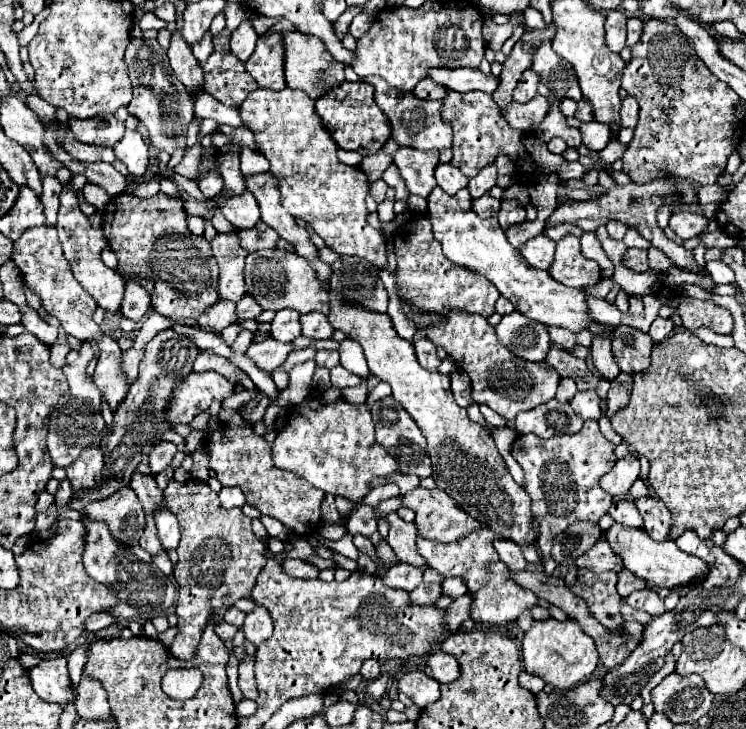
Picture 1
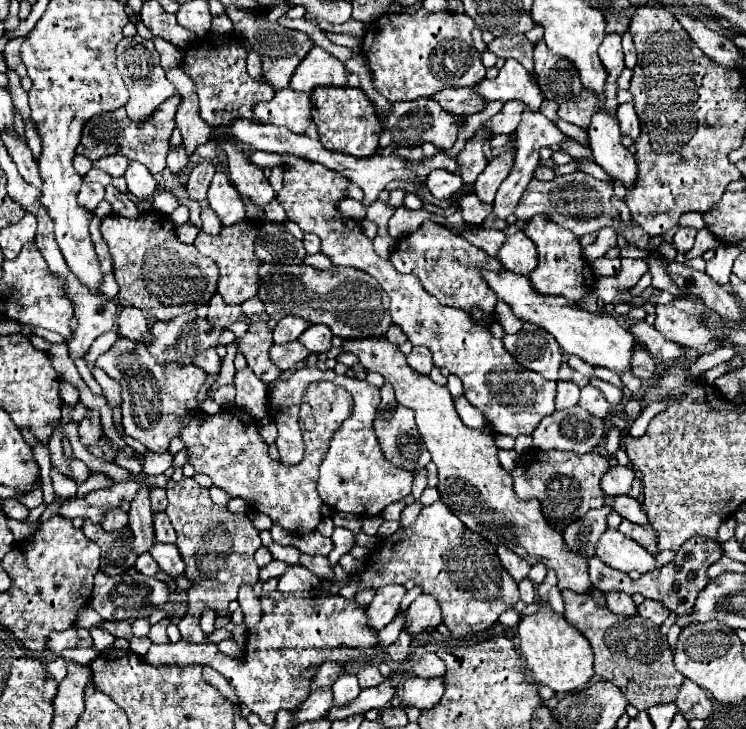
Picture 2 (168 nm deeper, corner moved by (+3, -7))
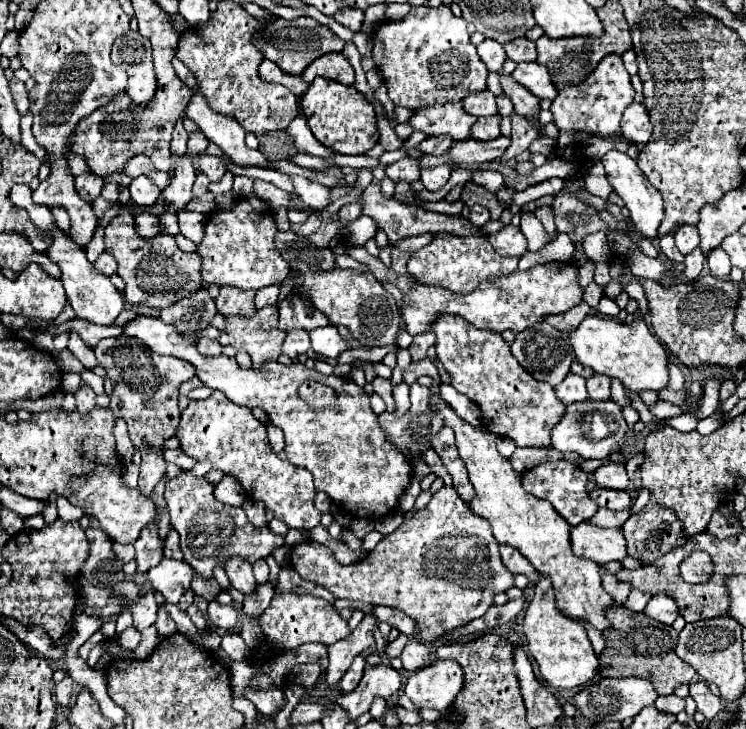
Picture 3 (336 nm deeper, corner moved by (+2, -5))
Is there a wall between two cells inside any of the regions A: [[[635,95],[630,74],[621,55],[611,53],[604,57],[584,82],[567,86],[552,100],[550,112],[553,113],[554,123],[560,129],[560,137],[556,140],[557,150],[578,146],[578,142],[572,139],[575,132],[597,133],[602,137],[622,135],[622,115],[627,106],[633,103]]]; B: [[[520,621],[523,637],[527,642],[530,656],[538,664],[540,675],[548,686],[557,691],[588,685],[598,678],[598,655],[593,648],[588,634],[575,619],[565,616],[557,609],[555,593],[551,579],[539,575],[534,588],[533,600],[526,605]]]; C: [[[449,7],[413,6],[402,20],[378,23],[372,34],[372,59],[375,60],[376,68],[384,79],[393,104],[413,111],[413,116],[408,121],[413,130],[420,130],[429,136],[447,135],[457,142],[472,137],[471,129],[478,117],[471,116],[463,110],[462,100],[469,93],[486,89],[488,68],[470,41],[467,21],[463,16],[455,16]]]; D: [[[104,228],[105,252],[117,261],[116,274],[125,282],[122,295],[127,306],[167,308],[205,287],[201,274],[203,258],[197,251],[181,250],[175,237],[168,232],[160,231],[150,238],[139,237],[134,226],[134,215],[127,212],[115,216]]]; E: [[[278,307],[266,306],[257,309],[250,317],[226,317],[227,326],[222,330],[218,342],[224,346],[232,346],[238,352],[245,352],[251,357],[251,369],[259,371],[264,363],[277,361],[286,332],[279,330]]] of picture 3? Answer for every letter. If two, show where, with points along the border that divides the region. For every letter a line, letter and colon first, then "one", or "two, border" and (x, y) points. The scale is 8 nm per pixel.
A: one
B: one
C: two, border (461, 101), (436, 102), (434, 104), (422, 105), (412, 110)
D: one
E: one

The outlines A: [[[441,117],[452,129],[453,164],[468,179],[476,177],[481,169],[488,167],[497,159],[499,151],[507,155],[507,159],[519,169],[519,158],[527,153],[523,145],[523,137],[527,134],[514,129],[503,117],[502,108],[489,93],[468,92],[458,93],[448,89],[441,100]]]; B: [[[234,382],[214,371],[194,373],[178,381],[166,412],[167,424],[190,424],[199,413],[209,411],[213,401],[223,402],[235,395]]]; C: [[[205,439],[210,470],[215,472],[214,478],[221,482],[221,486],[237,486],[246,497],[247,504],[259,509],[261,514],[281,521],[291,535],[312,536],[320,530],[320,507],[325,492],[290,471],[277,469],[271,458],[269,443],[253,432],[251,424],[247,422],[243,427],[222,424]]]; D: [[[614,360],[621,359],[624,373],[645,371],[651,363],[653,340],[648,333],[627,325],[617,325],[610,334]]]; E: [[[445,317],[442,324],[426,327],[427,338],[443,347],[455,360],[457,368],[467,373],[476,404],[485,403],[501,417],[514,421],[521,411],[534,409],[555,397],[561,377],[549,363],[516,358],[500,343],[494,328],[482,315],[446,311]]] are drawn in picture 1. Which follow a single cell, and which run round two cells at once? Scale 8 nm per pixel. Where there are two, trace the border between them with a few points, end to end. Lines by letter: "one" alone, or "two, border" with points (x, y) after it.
A: one
B: one
C: one
D: one
E: one

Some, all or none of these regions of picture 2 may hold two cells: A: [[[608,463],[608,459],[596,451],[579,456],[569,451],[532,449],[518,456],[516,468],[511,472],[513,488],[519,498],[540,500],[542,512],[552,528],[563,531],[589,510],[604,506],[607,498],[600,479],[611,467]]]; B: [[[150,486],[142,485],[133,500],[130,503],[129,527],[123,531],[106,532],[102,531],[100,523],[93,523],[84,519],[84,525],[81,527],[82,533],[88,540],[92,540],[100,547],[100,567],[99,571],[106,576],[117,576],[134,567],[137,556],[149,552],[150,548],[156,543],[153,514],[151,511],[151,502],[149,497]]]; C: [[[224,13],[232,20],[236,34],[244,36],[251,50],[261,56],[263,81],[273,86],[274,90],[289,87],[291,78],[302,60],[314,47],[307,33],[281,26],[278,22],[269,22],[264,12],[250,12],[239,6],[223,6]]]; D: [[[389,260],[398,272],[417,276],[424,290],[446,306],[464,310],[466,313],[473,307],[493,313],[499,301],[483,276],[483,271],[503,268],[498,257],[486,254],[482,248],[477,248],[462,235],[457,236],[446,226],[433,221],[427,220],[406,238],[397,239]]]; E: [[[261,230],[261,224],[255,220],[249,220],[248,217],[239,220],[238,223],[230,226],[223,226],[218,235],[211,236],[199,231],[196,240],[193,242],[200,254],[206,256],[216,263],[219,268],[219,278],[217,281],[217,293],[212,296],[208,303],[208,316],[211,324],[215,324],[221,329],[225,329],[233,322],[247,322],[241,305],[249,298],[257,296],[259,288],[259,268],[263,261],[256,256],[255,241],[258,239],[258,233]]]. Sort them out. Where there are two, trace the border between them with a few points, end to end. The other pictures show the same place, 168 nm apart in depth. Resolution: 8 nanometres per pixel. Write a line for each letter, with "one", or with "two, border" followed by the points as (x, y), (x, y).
A: one
B: two, border (129, 526), (132, 536), (132, 551), (136, 557)
C: one
D: one
E: two, border (216, 293), (227, 303), (240, 305)

